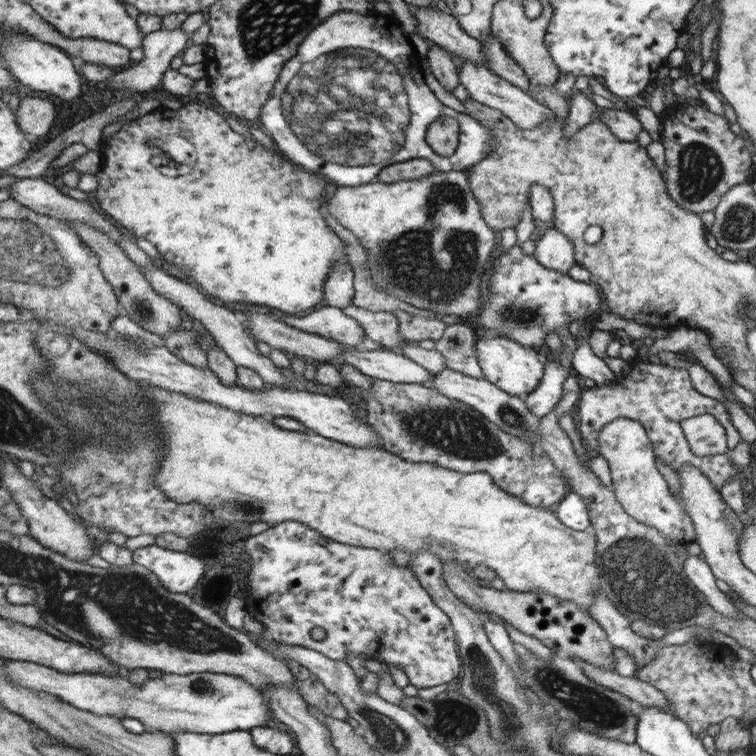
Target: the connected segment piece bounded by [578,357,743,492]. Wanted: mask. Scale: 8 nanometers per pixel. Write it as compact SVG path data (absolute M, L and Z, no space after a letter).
M630 358L630 372L626 377L615 377L615 382L607 386L595 386L584 391L578 401L578 416L580 424L578 430L584 442L598 452L598 433L601 428L612 422L615 418L626 417L637 420L647 432L652 441L655 456L664 461L675 472L684 465L698 467L720 492L726 481L738 476L737 468L733 466L729 454L715 454L708 456L696 456L691 451L685 437L682 422L693 416L711 414L725 428L727 447L733 449L743 438L740 432L734 430L730 424L730 416L726 414L724 405L714 398L710 398L696 391L690 383L689 372L685 368L670 367L668 365L656 365L642 358Z

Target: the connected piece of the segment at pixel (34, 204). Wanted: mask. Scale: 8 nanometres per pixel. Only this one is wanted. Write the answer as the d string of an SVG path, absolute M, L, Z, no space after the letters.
M26 178L18 180L18 182L12 184L8 188L10 190L10 196L12 199L18 200L20 203L33 208L40 214L50 215L51 217L62 220L75 220L75 222L85 222L94 228L103 230L111 239L120 244L124 240L124 234L110 222L106 220L106 216L102 215L102 212L96 211L97 208L90 204L88 201L76 200L72 196L66 196L60 192L60 188L51 184L47 178Z

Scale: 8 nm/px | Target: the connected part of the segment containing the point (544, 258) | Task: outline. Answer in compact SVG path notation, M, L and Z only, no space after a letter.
M555 228L547 229L535 241L535 259L548 270L568 273L576 265L571 239Z

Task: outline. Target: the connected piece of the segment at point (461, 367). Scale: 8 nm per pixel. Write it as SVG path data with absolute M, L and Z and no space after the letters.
M448 320L444 335L435 341L435 349L446 358L448 369L480 379L484 377L477 359L476 341L477 332Z

